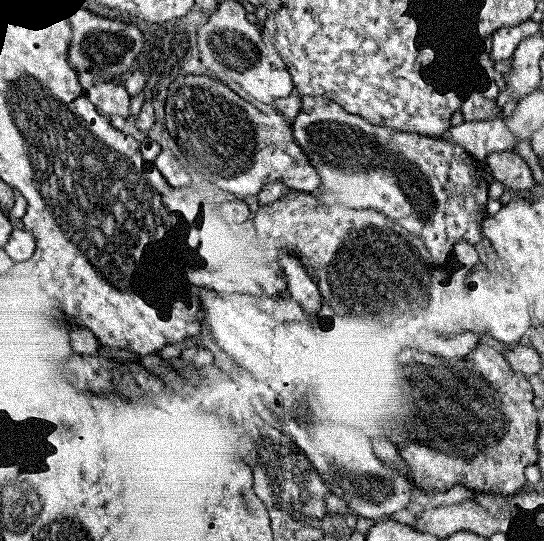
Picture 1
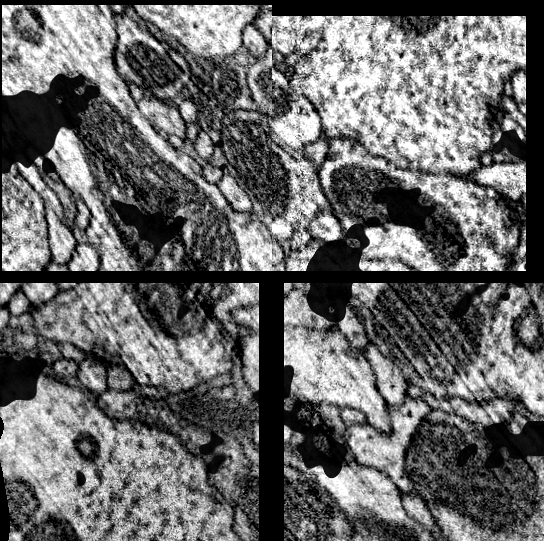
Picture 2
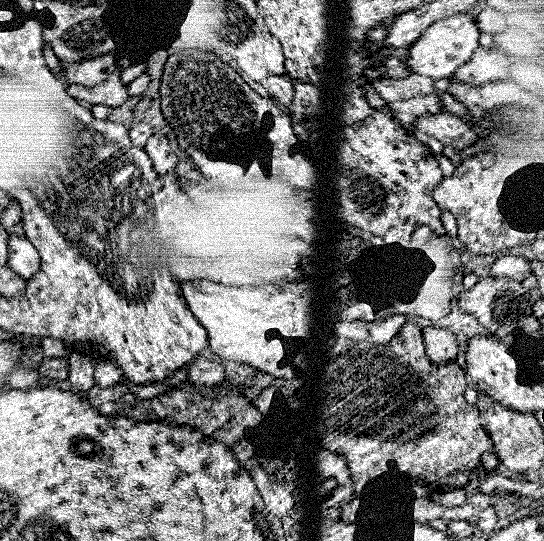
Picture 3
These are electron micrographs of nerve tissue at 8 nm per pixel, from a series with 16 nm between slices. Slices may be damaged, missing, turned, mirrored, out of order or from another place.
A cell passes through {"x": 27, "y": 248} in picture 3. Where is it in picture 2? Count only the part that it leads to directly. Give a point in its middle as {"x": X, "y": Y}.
{"x": 84, "y": 265}

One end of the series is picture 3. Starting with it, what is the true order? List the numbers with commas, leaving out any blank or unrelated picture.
3, 1, 2

